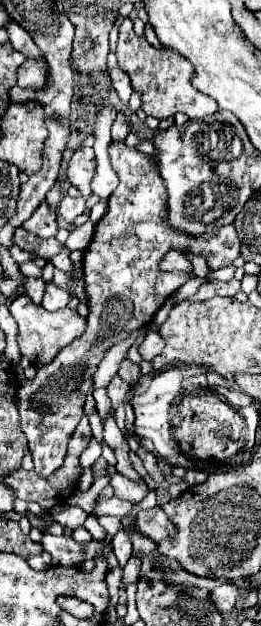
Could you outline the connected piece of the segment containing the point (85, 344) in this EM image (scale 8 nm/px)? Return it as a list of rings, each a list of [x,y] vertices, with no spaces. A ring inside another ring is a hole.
[[[110,142],[108,146],[110,152],[110,164],[114,172],[118,174],[118,186],[108,198],[108,212],[102,216],[102,220],[94,228],[94,238],[90,246],[84,250],[84,282],[86,282],[86,294],[88,294],[88,326],[86,332],[64,346],[60,354],[46,366],[40,366],[36,372],[36,378],[32,382],[22,380],[18,388],[18,410],[22,418],[22,432],[28,438],[28,448],[34,456],[34,472],[42,478],[50,476],[56,472],[62,462],[64,454],[68,448],[68,440],[72,432],[76,430],[80,418],[82,418],[82,408],[86,400],[86,392],[92,386],[92,376],[96,372],[98,362],[104,358],[106,350],[114,346],[116,342],[124,340],[132,330],[138,330],[154,318],[158,308],[166,302],[170,294],[174,294],[184,282],[188,282],[186,272],[178,274],[164,274],[158,270],[158,264],[170,250],[178,250],[180,254],[194,254],[202,256],[208,264],[208,270],[218,270],[222,266],[230,266],[234,258],[240,256],[240,242],[236,236],[234,226],[220,226],[216,232],[206,232],[200,236],[190,236],[184,232],[174,230],[168,224],[168,194],[166,186],[162,182],[162,176],[158,172],[158,162],[150,154],[142,154],[136,148],[128,148],[124,142]]]

